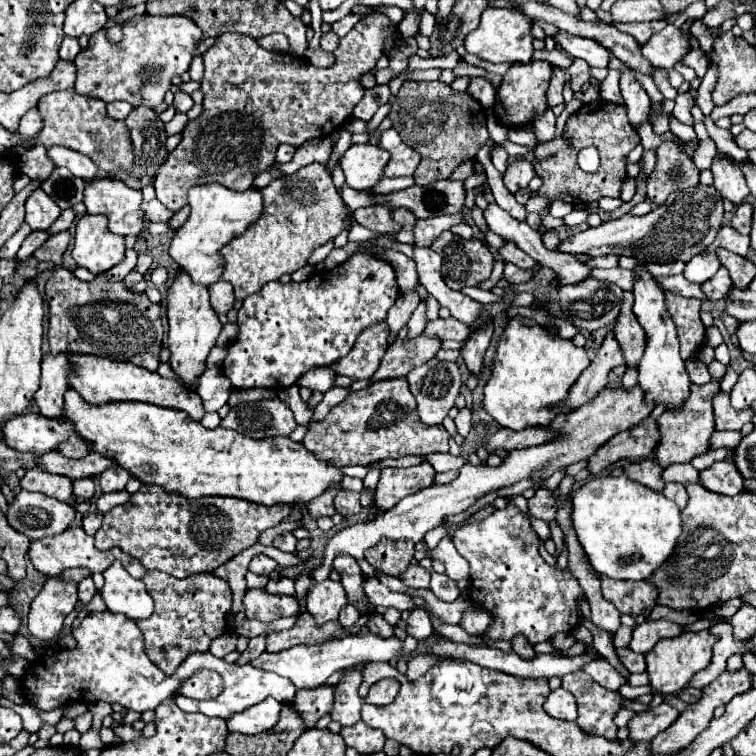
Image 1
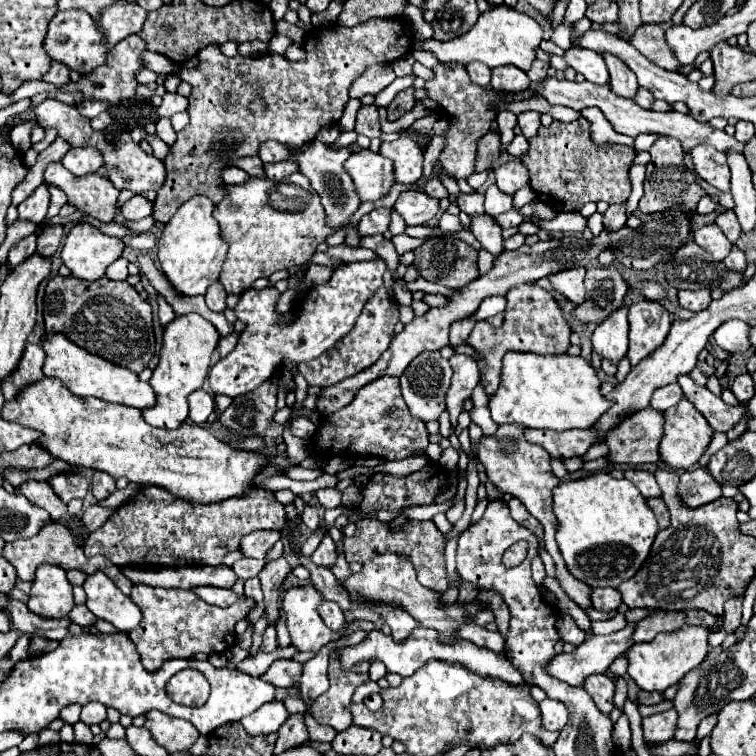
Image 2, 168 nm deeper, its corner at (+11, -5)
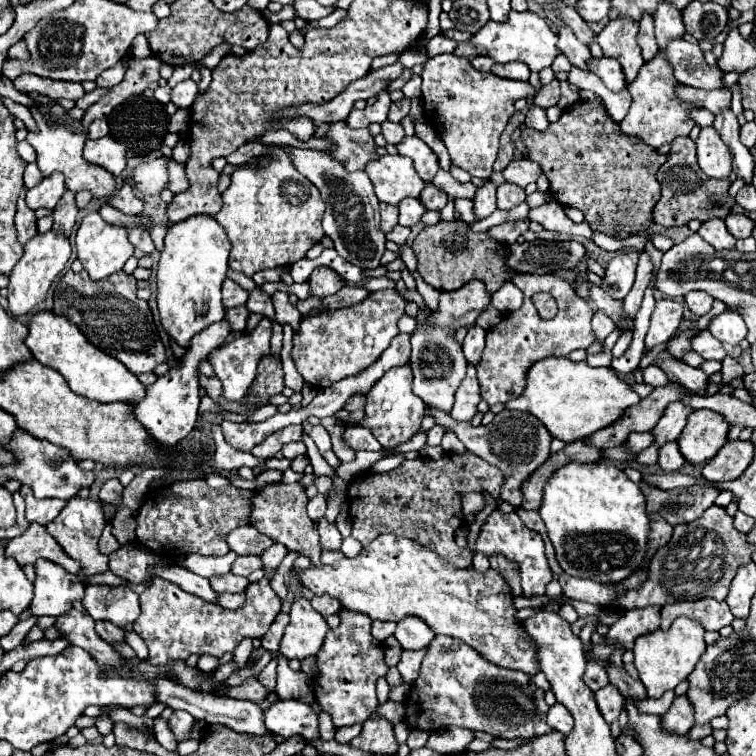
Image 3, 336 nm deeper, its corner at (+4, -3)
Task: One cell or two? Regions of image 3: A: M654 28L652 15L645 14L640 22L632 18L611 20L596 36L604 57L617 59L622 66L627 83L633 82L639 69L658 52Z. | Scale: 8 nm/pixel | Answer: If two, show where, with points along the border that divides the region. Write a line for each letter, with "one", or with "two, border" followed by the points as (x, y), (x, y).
A: two, border (640, 22), (638, 24), (636, 42), (645, 63)

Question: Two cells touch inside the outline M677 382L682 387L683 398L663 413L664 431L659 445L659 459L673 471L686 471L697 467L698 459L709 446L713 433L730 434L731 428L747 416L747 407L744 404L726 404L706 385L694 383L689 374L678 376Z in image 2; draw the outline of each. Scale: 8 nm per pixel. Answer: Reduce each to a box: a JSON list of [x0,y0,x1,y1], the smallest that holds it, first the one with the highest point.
[[677,374,747,434],[659,397,713,471]]

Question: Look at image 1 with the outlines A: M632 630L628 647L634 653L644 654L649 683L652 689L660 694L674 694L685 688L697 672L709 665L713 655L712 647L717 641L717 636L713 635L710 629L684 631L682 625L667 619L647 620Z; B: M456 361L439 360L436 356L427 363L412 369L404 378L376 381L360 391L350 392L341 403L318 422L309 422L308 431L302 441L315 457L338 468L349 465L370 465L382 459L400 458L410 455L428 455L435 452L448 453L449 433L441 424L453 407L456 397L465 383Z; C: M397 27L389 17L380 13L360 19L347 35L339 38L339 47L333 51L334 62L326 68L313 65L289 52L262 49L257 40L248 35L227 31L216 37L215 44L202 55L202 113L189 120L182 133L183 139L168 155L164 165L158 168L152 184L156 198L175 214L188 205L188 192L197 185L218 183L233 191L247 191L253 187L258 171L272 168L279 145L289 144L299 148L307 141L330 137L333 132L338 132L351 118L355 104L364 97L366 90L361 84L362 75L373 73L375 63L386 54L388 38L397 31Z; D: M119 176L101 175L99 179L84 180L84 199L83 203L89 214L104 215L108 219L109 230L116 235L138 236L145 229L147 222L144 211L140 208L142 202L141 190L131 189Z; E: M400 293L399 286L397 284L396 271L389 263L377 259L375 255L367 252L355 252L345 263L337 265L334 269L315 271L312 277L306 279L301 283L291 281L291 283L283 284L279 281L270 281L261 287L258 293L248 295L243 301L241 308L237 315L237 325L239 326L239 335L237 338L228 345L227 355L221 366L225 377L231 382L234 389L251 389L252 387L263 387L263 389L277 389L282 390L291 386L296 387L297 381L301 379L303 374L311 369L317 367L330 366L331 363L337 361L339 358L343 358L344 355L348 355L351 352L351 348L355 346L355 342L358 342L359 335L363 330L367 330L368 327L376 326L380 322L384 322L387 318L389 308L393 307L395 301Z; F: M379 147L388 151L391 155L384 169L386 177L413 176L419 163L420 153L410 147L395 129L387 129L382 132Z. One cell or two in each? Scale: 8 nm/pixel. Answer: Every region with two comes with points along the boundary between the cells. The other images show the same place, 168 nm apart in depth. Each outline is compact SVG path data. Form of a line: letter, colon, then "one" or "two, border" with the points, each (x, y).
A: two, border (684, 632), (668, 638), (661, 638), (649, 650), (643, 653)
B: two, border (403, 378), (408, 382), (420, 419), (428, 425), (440, 424)
C: one
D: one
E: one
F: one

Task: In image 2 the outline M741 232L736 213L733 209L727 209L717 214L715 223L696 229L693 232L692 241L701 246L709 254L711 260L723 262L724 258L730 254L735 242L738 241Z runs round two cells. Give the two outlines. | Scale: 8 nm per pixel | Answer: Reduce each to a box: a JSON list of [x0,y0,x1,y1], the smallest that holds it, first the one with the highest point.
[[715,209,742,245],[693,223,733,262]]

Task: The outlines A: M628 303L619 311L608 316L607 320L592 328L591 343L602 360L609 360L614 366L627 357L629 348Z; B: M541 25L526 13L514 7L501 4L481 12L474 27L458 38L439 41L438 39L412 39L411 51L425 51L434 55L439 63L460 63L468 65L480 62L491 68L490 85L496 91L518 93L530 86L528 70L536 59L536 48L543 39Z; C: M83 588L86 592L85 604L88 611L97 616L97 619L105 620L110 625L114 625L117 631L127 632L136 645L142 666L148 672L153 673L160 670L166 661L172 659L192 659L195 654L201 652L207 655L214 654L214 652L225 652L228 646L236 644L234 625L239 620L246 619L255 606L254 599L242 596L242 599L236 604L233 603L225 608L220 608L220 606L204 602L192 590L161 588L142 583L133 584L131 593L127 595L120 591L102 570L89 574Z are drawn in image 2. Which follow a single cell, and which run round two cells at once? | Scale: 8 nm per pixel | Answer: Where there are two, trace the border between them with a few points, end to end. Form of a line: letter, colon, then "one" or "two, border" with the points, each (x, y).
A: one
B: two, border (491, 69), (497, 65), (511, 64), (525, 72)
C: two, border (129, 595), (141, 612), (141, 620), (128, 633)

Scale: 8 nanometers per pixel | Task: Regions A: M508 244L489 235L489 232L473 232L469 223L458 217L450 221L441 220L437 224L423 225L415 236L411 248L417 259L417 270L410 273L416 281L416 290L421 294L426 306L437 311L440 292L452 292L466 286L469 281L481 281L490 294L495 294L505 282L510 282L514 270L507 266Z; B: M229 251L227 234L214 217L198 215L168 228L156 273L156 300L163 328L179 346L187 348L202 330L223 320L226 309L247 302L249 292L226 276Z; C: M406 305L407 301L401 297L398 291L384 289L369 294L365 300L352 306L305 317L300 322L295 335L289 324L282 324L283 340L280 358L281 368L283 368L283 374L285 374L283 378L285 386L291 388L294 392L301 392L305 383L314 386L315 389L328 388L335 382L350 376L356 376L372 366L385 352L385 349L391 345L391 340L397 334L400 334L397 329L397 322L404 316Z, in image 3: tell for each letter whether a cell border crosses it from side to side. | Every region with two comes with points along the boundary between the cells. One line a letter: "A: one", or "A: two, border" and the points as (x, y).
A: two, border (417, 270), (427, 283), (440, 291)
B: two, border (227, 278), (221, 284), (221, 301), (225, 309)
C: two, border (294, 335), (291, 340), (290, 357), (296, 370), (306, 382)

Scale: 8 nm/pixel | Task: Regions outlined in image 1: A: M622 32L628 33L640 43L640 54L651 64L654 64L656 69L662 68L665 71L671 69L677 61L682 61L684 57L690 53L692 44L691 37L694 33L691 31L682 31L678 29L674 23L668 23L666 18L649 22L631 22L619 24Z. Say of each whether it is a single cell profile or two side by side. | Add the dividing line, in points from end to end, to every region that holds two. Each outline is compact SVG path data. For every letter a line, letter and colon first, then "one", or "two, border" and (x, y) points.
A: two, border (668, 23), (658, 30), (646, 43), (640, 45)

